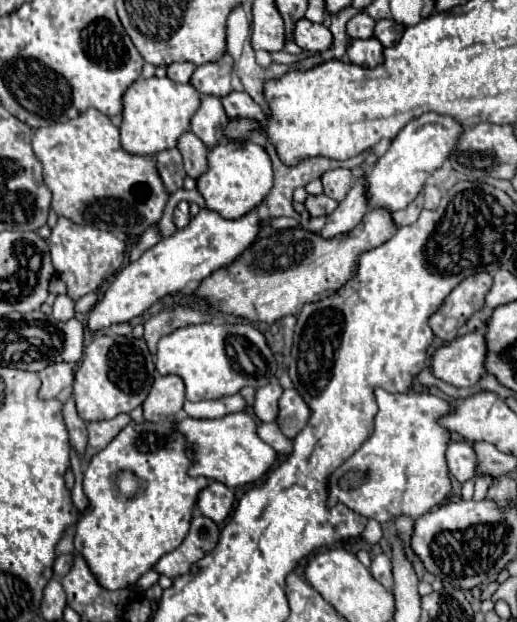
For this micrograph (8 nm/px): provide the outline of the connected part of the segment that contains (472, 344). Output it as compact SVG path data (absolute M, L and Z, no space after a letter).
M486 332L458 336L450 346L440 346L432 358L436 378L452 386L474 386L486 372Z

